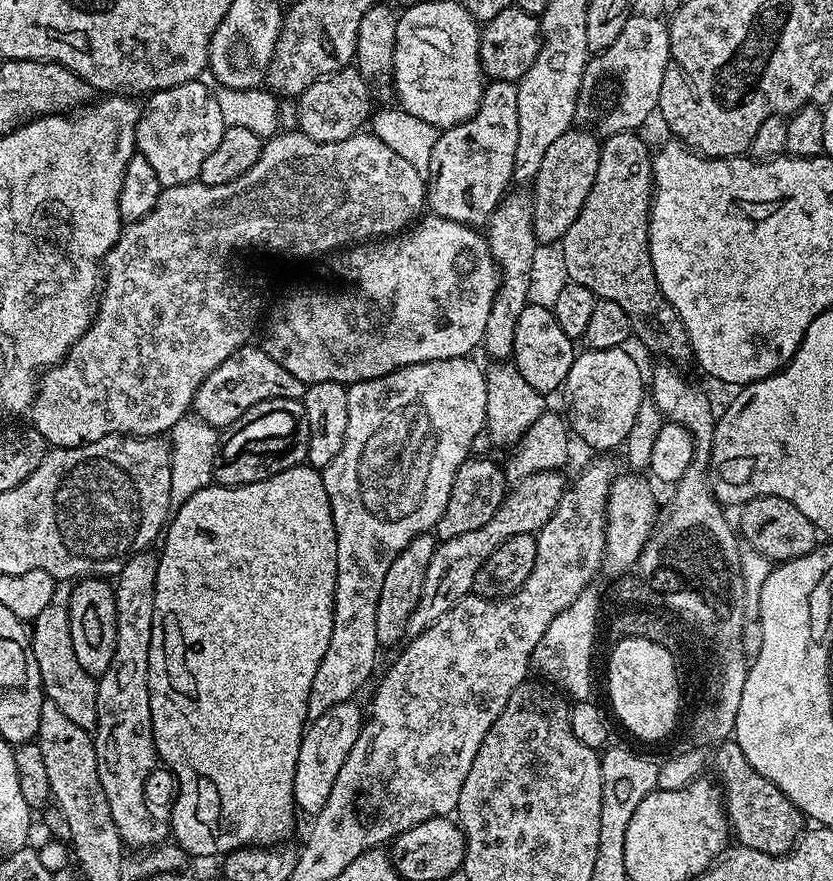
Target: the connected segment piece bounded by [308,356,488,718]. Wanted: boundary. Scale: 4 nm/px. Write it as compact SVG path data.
M468 356L411 364L382 378L347 385L346 438L334 462L322 469L338 538L338 578L334 586L334 630L318 674L314 674L314 682L310 682L309 717L326 714L330 706L353 699L355 692L371 678L376 668L376 651L381 647L374 622L386 570L390 570L394 558L398 558L418 534L432 532L438 518L442 518L442 510L446 510L446 502L450 502L454 474L458 474L458 466L473 455L471 442L486 428L487 385L485 369L480 369Z

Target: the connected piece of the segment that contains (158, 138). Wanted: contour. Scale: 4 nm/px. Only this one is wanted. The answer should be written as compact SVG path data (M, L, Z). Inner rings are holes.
M199 79L151 93L148 105L143 105L136 127L136 151L158 174L161 189L191 184L202 170L202 162L210 158L222 142L225 122L218 110L213 89L200 84Z

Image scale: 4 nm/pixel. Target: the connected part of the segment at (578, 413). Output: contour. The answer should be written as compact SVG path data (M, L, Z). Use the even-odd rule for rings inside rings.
M627 347L611 350L584 350L570 366L570 374L564 380L562 397L568 403L566 423L571 435L576 436L588 448L599 444L623 445L634 426L635 415L646 398L646 380L635 358Z

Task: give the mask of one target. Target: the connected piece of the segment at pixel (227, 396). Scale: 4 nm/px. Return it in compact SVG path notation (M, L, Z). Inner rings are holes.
M245 346L230 354L230 358L211 372L196 391L195 415L217 430L228 429L235 420L242 418L242 414L246 414L246 410L250 410L250 406L258 402L266 402L270 398L304 399L306 385L303 382L294 378L286 366L278 366L278 362L274 362L263 347L251 347Z

